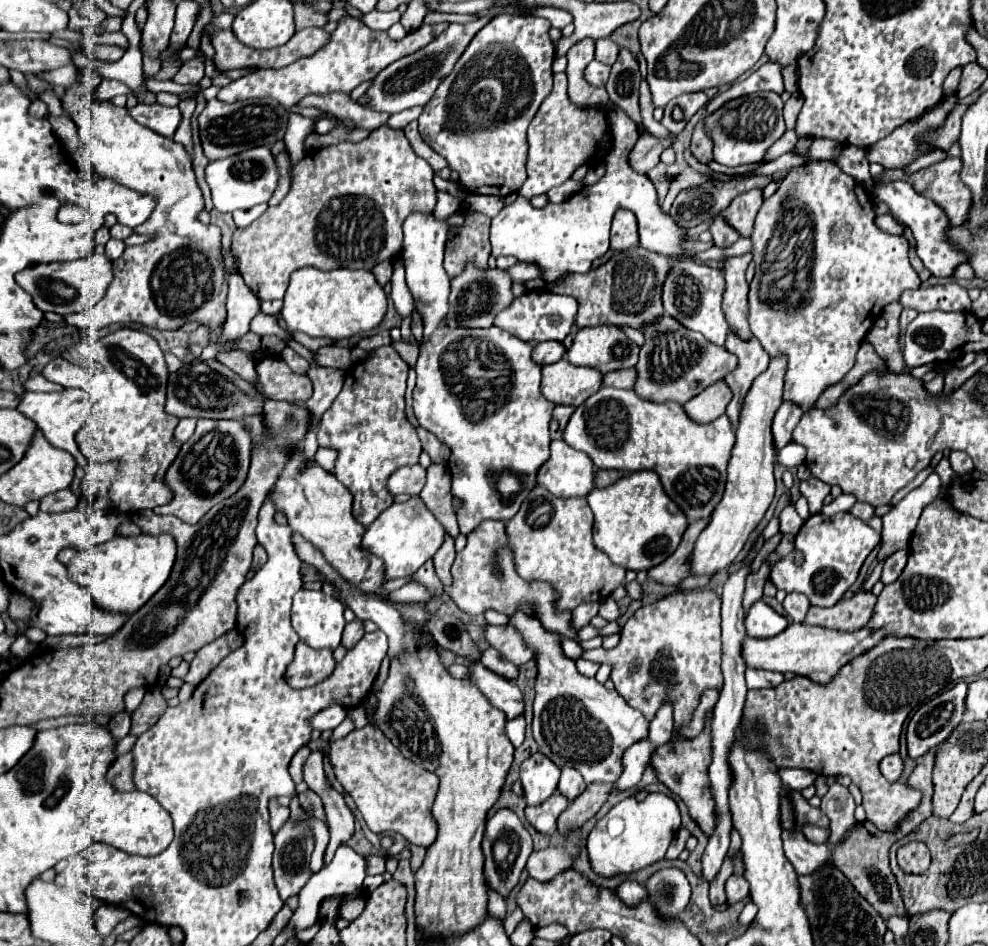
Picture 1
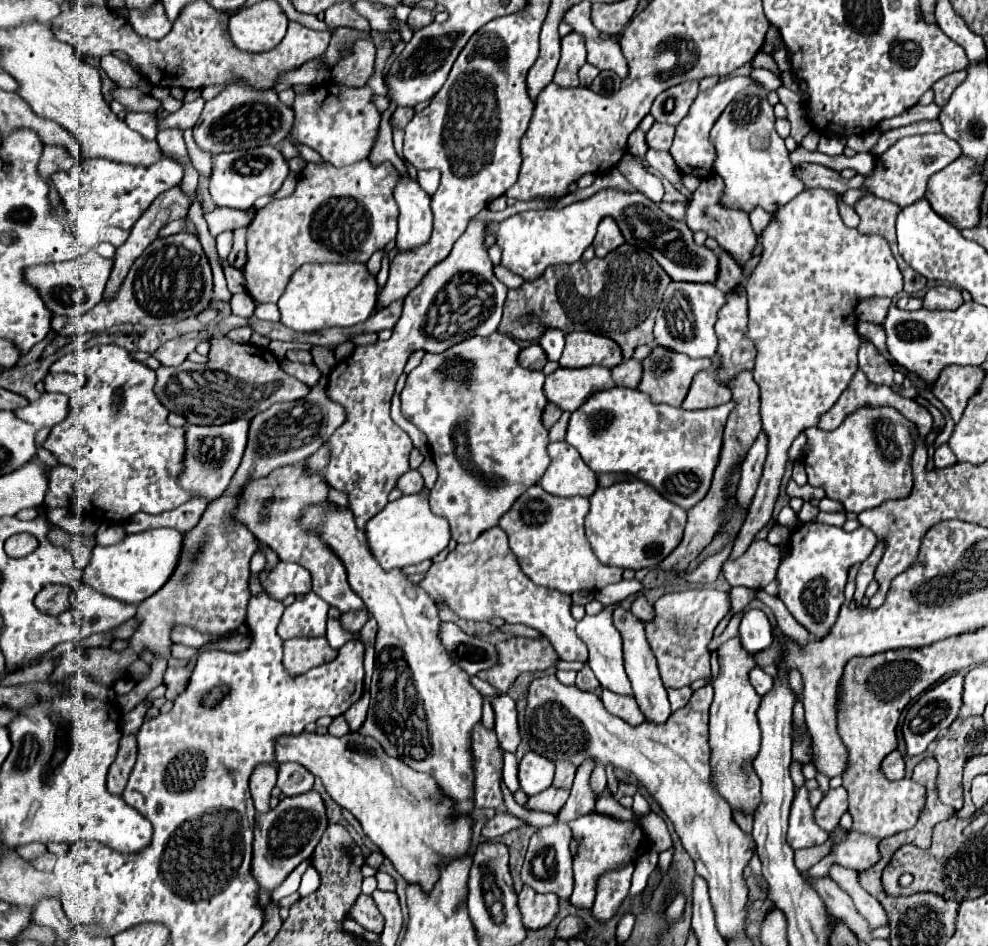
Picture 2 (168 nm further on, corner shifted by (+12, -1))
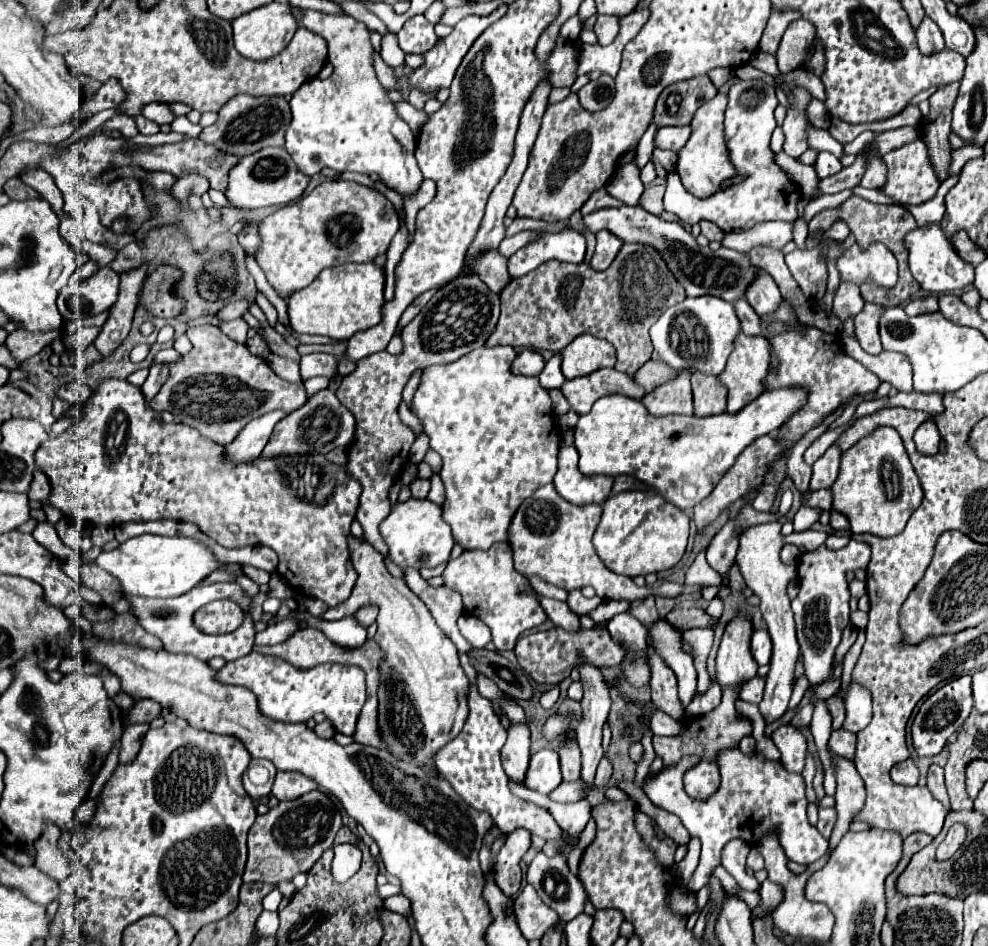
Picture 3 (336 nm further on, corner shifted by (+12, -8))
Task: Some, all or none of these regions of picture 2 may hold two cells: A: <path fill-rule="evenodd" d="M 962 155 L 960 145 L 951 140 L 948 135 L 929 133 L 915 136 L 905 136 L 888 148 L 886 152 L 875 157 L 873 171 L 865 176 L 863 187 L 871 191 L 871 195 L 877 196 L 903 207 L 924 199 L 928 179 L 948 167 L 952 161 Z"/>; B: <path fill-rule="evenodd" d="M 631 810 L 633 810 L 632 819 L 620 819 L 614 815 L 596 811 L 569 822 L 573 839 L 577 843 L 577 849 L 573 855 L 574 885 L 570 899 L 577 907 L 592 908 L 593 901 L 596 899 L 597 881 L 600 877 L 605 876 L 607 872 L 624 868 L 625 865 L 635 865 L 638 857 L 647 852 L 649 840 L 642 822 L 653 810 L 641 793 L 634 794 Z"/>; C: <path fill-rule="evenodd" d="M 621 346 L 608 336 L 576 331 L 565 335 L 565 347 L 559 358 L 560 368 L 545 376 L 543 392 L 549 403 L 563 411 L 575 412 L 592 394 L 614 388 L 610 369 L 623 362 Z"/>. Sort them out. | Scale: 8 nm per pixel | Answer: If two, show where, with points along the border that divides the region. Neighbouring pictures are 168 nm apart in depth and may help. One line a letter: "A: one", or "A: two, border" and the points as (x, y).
A: one
B: one
C: two, border (560, 367), (577, 368), (585, 365), (599, 364), (609, 369)

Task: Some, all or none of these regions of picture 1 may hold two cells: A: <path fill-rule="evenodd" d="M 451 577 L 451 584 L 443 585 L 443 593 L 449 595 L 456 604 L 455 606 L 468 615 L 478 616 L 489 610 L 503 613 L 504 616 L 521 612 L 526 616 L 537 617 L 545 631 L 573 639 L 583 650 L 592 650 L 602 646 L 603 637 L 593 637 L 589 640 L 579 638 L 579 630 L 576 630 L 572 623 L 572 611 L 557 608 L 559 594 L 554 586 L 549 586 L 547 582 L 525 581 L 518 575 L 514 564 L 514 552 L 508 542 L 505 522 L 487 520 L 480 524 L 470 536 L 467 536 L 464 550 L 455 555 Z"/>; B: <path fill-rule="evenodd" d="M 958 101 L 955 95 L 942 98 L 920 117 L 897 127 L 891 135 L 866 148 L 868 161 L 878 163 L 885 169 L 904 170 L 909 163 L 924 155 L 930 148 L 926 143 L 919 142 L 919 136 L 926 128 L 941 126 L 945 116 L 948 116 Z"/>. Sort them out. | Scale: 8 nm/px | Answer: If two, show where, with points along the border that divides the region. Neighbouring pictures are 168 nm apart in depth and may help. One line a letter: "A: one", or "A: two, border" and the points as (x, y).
A: one
B: one

